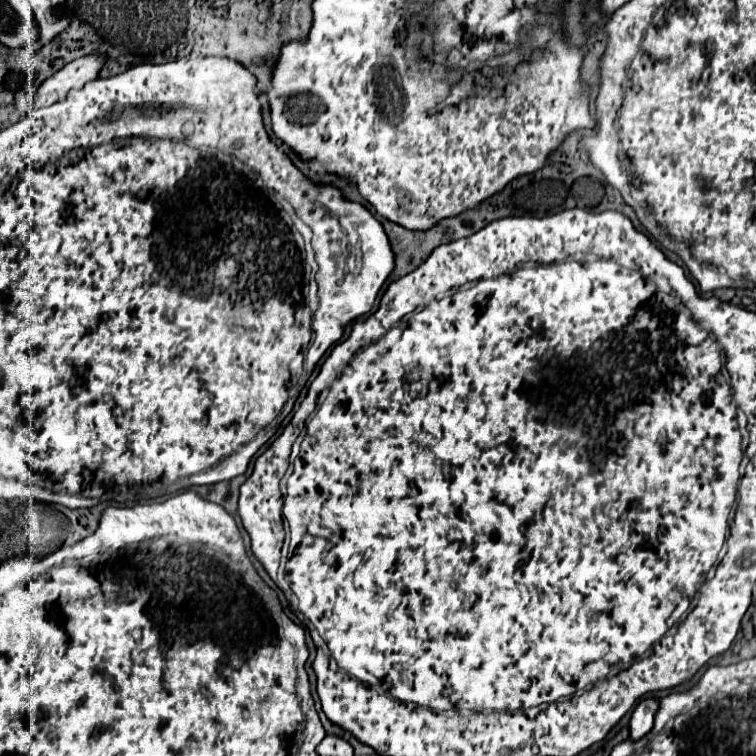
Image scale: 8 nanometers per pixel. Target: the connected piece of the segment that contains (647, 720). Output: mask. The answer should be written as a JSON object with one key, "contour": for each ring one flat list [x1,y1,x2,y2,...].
{"contour":[[644,699,632,713,630,719,630,741,642,739,654,723,654,715,658,711,658,701,656,699]]}

